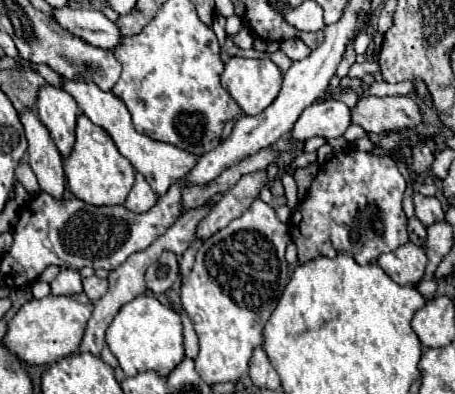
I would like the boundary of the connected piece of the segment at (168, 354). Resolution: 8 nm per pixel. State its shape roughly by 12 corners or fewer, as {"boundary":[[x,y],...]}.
{"boundary":[[156,297],[118,311],[106,343],[126,375],[184,359],[182,319]]}

